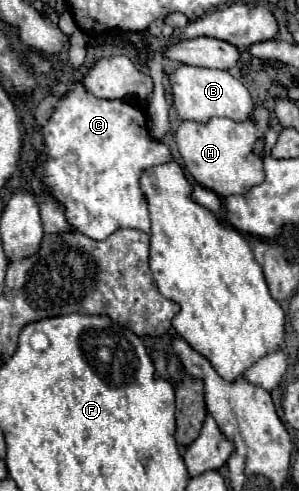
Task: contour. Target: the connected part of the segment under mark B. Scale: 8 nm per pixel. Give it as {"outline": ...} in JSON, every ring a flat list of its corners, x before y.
{"outline":[[180,67,168,75,174,93,174,105,180,119,206,123,212,117,228,117,232,121,254,119,254,101,242,81,236,81,228,71,204,69,204,67]]}

